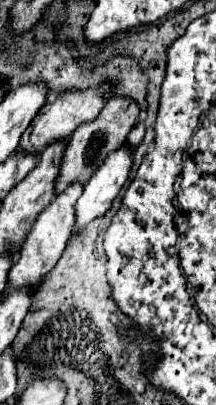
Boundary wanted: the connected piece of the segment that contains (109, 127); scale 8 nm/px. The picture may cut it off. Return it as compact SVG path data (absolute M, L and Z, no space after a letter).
M111 97L103 111L97 115L95 121L91 123L85 123L83 127L79 127L69 143L67 143L67 149L63 153L63 161L61 161L61 171L59 171L59 177L57 177L57 195L67 189L67 185L79 181L81 185L87 183L87 179L91 179L91 175L95 173L95 167L99 167L99 163L103 163L103 159L107 159L107 155L111 151L117 151L125 141L127 141L127 135L129 131L133 129L133 125L137 123L137 117L139 117L139 107L137 103L133 103L131 99L125 99L125 97Z

